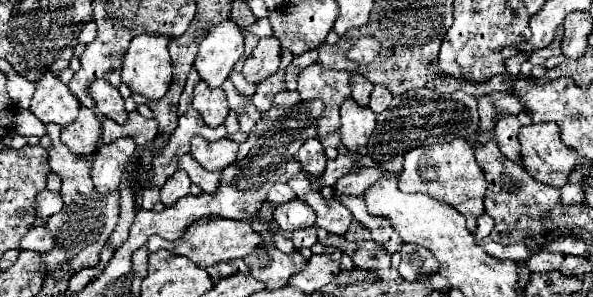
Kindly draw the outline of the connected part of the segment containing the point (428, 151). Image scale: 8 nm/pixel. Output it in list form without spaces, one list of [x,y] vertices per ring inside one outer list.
[[[453,140],[441,142],[431,146],[419,146],[405,154],[403,172],[399,178],[399,186],[405,192],[423,192],[439,202],[445,202],[459,210],[467,220],[467,230],[473,234],[477,228],[477,218],[485,214],[483,210],[483,196],[487,190],[485,172],[479,168],[473,148],[467,140]]]

